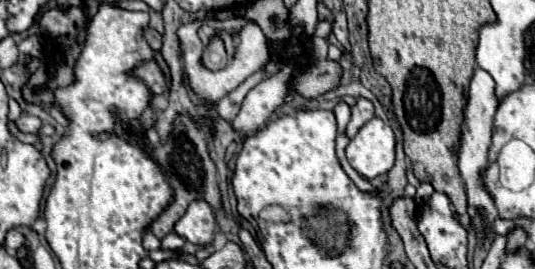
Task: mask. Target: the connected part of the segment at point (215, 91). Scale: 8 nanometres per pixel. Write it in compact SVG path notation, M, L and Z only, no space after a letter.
M251 19L245 21L245 27L241 29L239 33L239 43L237 43L237 49L235 49L235 55L229 59L227 67L223 67L221 71L209 71L201 65L201 41L197 37L197 25L195 23L189 23L189 25L183 25L179 31L179 39L181 39L181 47L183 47L183 67L185 67L185 73L189 75L189 83L193 87L193 91L197 93L199 99L215 105L217 99L225 97L229 91L233 91L237 85L241 85L249 75L253 75L255 71L259 71L267 61L269 61L269 49L267 49L267 39L261 31L261 27L257 23L253 23Z

